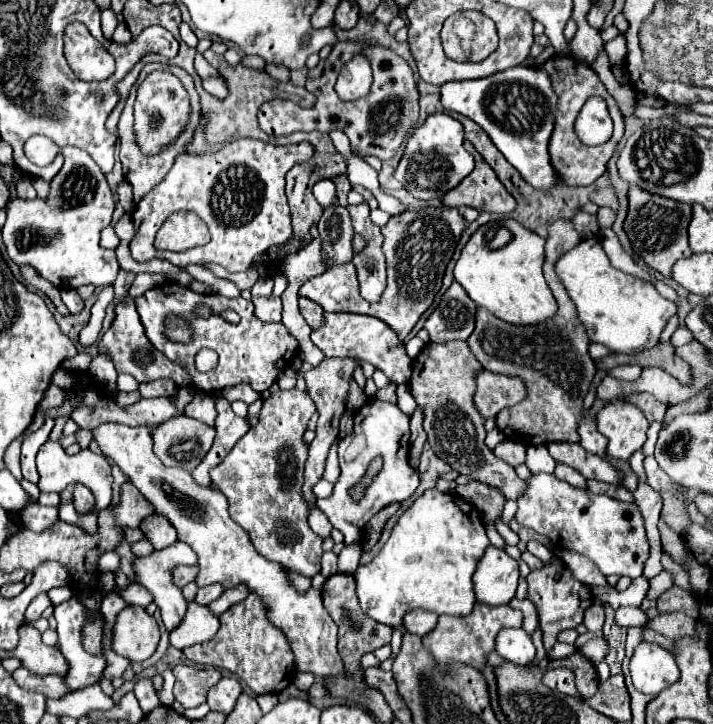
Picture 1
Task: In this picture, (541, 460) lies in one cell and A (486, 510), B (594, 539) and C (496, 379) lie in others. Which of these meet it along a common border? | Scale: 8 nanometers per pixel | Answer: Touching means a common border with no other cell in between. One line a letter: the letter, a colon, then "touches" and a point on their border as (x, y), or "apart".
A: apart
B: touches (543, 471)
C: apart

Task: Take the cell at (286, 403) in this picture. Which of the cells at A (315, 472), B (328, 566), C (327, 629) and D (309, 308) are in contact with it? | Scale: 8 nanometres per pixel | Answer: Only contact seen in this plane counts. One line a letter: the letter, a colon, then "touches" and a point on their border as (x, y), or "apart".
A: touches (305, 500)
B: touches (320, 561)
C: touches (247, 532)
D: apart

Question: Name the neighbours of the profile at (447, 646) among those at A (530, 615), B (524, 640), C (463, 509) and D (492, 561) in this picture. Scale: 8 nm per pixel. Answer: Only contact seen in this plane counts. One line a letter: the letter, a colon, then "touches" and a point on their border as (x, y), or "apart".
A: touches (518, 610)
B: touches (500, 631)
C: touches (459, 615)
D: touches (491, 605)

